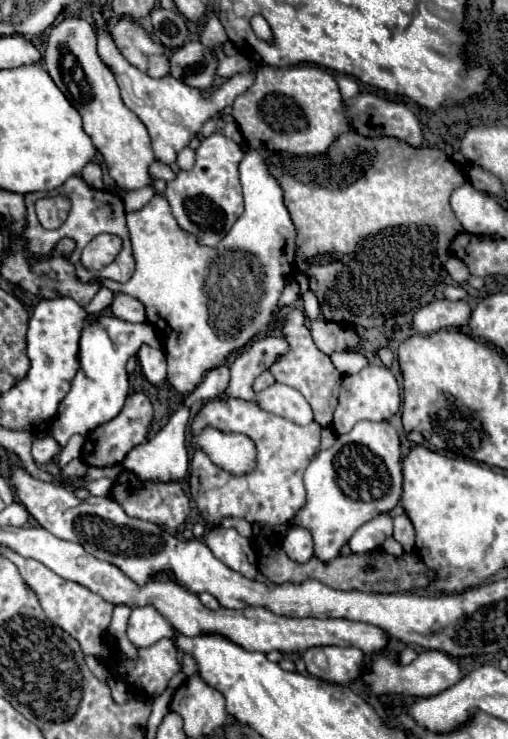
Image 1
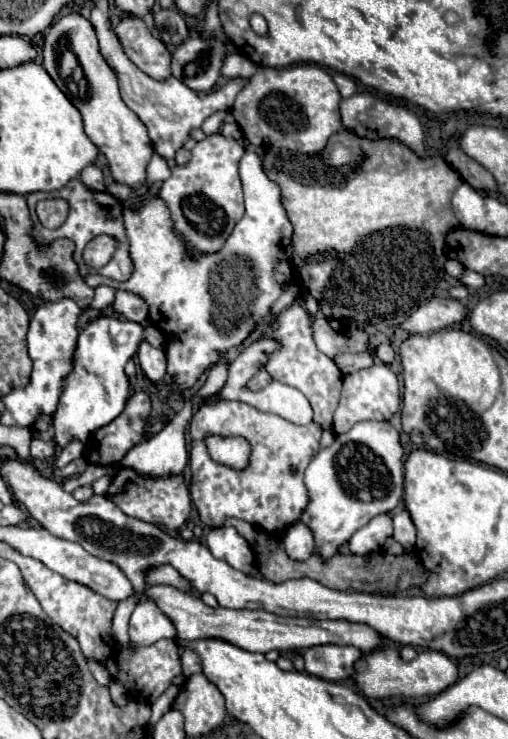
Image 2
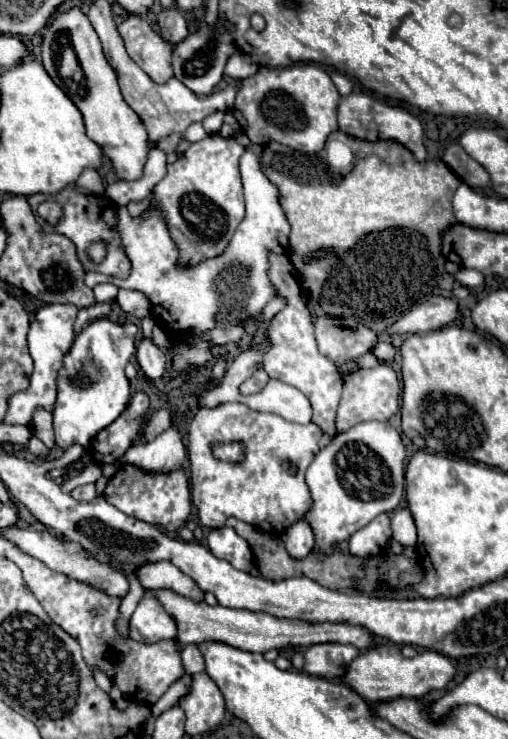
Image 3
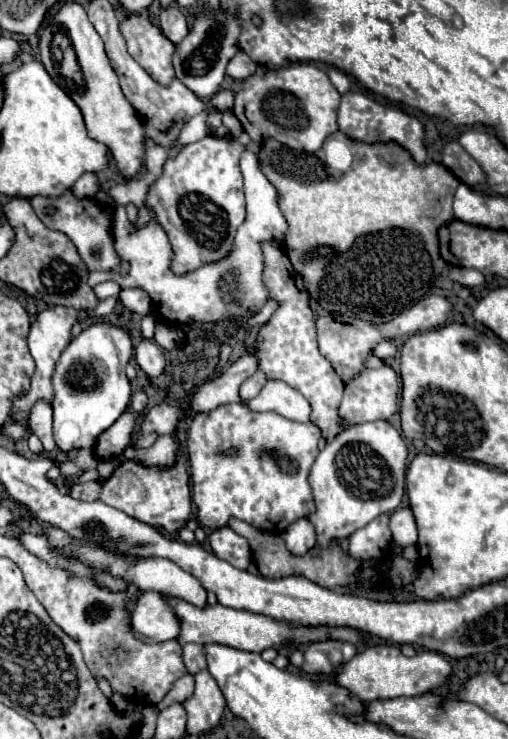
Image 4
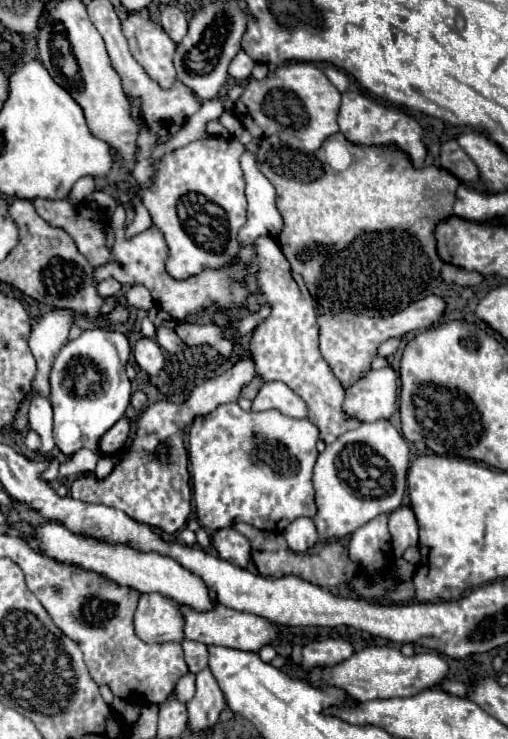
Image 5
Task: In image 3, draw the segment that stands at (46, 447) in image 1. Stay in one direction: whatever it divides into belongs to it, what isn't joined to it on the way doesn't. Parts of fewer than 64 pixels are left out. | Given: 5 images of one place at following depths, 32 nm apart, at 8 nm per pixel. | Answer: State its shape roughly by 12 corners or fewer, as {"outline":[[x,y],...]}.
{"outline":[[36,436],[30,438],[28,450],[36,458],[46,458],[50,448]]}

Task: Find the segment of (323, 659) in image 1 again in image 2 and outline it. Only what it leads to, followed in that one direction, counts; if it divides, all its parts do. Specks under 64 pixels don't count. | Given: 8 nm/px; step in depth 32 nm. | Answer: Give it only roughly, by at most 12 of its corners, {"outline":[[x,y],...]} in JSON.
{"outline":[[354,646],[304,650],[306,672],[344,682],[362,652]]}

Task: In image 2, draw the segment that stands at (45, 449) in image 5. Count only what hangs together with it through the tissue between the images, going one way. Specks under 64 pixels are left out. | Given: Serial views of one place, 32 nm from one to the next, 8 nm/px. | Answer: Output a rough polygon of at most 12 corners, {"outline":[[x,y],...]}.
{"outline":[[40,416],[34,424],[34,436],[52,440],[50,416]]}

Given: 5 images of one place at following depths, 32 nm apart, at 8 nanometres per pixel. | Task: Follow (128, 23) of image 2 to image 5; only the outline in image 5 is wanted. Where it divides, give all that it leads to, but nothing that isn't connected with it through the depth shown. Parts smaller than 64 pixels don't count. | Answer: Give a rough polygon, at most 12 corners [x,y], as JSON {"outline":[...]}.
{"outline":[[150,18],[122,22],[134,60],[162,88],[176,80],[176,44]]}

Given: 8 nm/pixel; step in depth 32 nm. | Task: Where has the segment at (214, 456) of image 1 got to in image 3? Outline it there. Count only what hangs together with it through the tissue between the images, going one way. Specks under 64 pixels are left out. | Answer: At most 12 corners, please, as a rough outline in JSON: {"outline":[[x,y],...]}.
{"outline":[[216,442],[212,454],[224,462],[242,462],[244,444]]}

